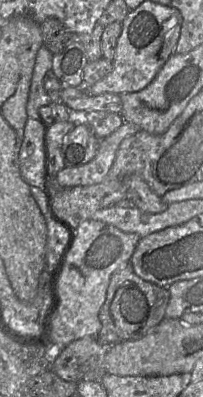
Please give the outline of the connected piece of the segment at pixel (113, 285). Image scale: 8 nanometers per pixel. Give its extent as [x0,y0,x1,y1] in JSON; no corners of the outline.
[96,264,170,346]

